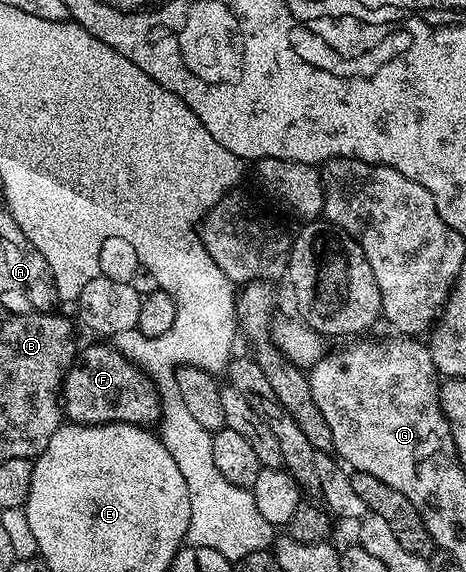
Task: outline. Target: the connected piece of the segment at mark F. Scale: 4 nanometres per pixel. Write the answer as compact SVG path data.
M112 344L88 346L79 351L68 370L62 387L62 410L67 421L81 426L97 426L107 422L129 422L151 427L162 417L158 387L140 367L119 353Z

